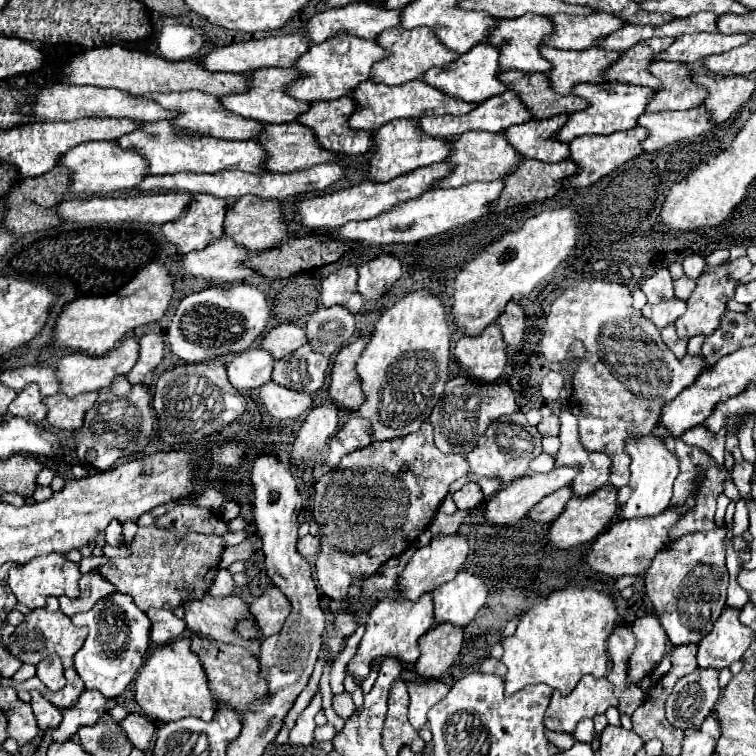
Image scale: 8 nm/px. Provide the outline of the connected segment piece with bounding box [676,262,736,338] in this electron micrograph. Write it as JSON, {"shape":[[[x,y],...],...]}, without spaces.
{"shape":[[[722,262],[708,268],[696,280],[696,288],[688,298],[688,310],[676,320],[680,338],[692,338],[696,334],[710,336],[726,312],[726,302],[734,296],[736,282],[728,276],[728,264]]]}

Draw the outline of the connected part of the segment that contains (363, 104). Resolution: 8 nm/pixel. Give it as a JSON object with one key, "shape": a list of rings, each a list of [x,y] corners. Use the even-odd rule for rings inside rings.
{"shape":[[[412,80],[402,86],[386,86],[386,84],[374,84],[364,82],[356,86],[356,92],[350,94],[350,98],[356,104],[356,112],[348,118],[348,126],[356,130],[374,130],[380,128],[386,122],[398,120],[398,118],[420,118],[420,116],[442,116],[442,114],[466,114],[476,104],[468,104],[462,100],[454,100],[450,96],[444,96],[440,90],[424,84],[422,80]]]}

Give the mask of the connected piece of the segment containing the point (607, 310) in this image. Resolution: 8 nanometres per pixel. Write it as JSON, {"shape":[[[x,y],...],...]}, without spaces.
{"shape":[[[584,280],[572,284],[552,302],[542,326],[540,352],[548,362],[568,358],[568,346],[574,340],[586,344],[586,360],[576,370],[570,408],[578,418],[580,442],[586,450],[604,452],[612,460],[610,484],[622,488],[628,484],[630,456],[624,452],[624,440],[630,434],[652,432],[656,416],[668,400],[674,400],[700,372],[708,370],[704,356],[686,354],[682,360],[664,344],[660,330],[632,306],[632,294],[624,284],[610,280]]]}

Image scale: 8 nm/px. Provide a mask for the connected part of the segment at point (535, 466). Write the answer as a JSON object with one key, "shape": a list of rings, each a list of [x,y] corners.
{"shape":[[[542,453],[530,462],[529,467],[536,472],[548,473],[554,468],[554,463],[555,459],[552,456]]]}

